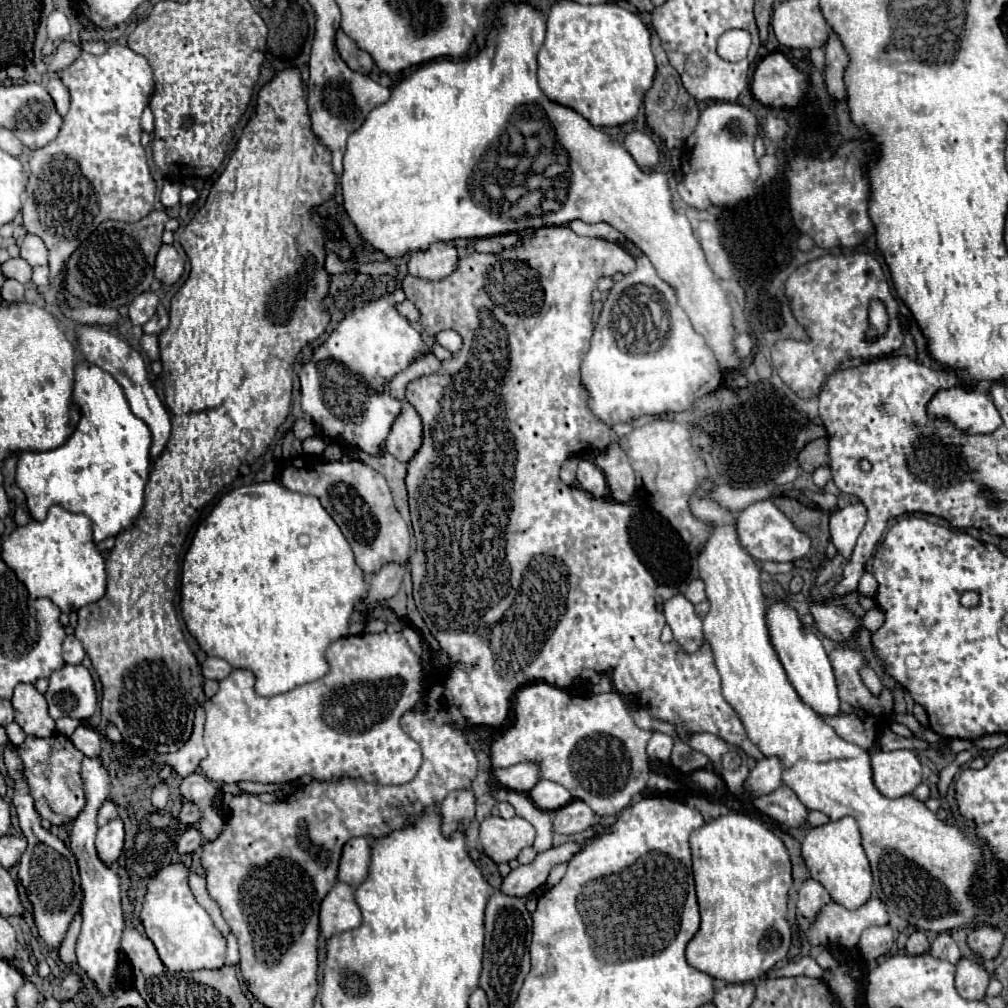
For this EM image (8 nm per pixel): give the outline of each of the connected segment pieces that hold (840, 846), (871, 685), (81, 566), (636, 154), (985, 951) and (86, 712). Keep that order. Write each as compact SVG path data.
M841 818L837 822L811 828L803 838L801 852L811 876L819 880L819 884L823 884L823 888L837 904L855 910L869 900L873 892L873 878L871 878L869 860L861 846L859 826L853 818Z
M863 667L860 674L867 688L869 688L876 696L879 695L883 686L875 671L870 667Z
M51 506L43 522L31 520L27 526L19 526L11 532L3 542L1 558L27 586L29 596L49 598L65 614L101 600L105 594L105 560L93 542L91 520L85 514Z
M631 132L631 134L627 134L625 148L631 152L635 162L643 170L653 170L655 164L659 162L659 150L657 150L655 142L651 140L651 136L645 134L645 132Z
M981 928L969 934L969 948L975 950L981 958L995 958L1003 944L1003 934L995 928Z
M65 664L59 672L49 676L49 688L45 692L49 714L57 718L87 720L97 708L97 692L91 672L83 664Z

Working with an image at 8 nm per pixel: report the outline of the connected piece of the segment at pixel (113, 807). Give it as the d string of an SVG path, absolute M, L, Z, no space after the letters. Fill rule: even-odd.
M107 800L107 802L101 806L101 810L99 810L97 822L99 822L99 826L103 826L105 822L109 822L109 820L113 820L113 818L117 818L117 802Z

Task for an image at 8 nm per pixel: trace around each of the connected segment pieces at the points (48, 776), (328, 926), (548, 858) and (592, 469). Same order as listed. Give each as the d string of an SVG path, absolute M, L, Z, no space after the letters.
M53 734L49 738L27 736L27 740L17 746L19 756L25 766L25 778L31 788L31 796L35 800L35 810L41 818L49 820L51 824L59 826L71 822L85 806L83 782L79 776L83 752L73 746L73 742L63 734Z
M337 882L335 888L323 898L319 910L319 930L323 938L353 930L361 924L361 912L353 898L353 888L349 884Z
M583 840L583 842L565 842L559 846L549 848L547 852L537 854L537 858L531 864L525 866L517 866L515 870L511 870L511 874L507 878L503 878L501 890L505 894L511 896L527 896L533 890L537 890L539 886L545 884L549 872L553 866L557 864L565 864L571 860L571 856L575 856L575 852L581 852L591 840Z
M579 460L577 468L577 482L581 488L587 488L587 492L596 498L602 498L607 492L606 479L599 468L589 460Z

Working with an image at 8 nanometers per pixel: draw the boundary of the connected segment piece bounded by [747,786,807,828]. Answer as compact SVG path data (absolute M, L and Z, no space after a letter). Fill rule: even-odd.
M781 786L781 790L775 790L767 796L749 796L747 800L785 828L797 828L807 822L807 808L787 786Z

